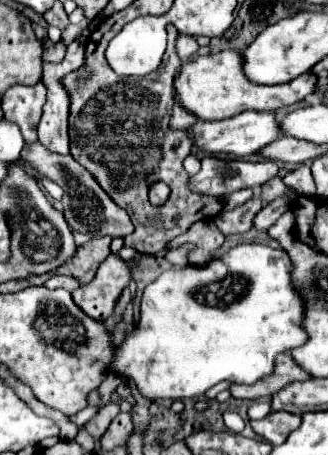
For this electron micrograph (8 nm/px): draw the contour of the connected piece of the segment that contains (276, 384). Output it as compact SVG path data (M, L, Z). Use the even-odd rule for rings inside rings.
M282 354L276 360L274 374L270 374L266 380L258 380L258 384L250 384L250 386L232 384L230 392L232 392L234 398L256 400L256 398L262 398L262 396L272 396L274 392L282 390L290 382L308 380L308 378L312 378L312 376L308 372L304 372L298 364L294 364L294 360L292 360L290 354Z

